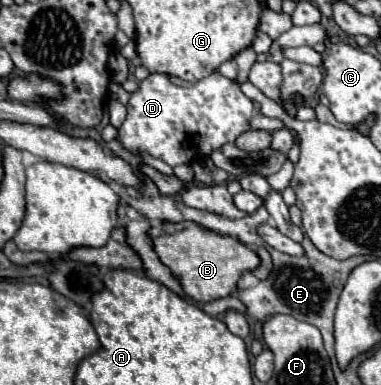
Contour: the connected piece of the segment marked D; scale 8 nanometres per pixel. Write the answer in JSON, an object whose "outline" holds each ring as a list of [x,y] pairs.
{"outline":[[[217,71],[211,73],[209,77],[197,81],[191,87],[173,85],[167,75],[151,73],[147,79],[139,81],[139,89],[135,93],[131,93],[131,99],[127,105],[127,119],[119,127],[119,141],[131,153],[147,151],[149,155],[175,167],[175,165],[191,163],[195,159],[195,151],[199,151],[201,155],[209,155],[211,151],[219,149],[221,145],[233,143],[241,133],[245,133],[249,129],[251,115],[253,115],[251,99],[247,99],[239,91],[237,83],[233,83],[231,79],[223,77]]]}

